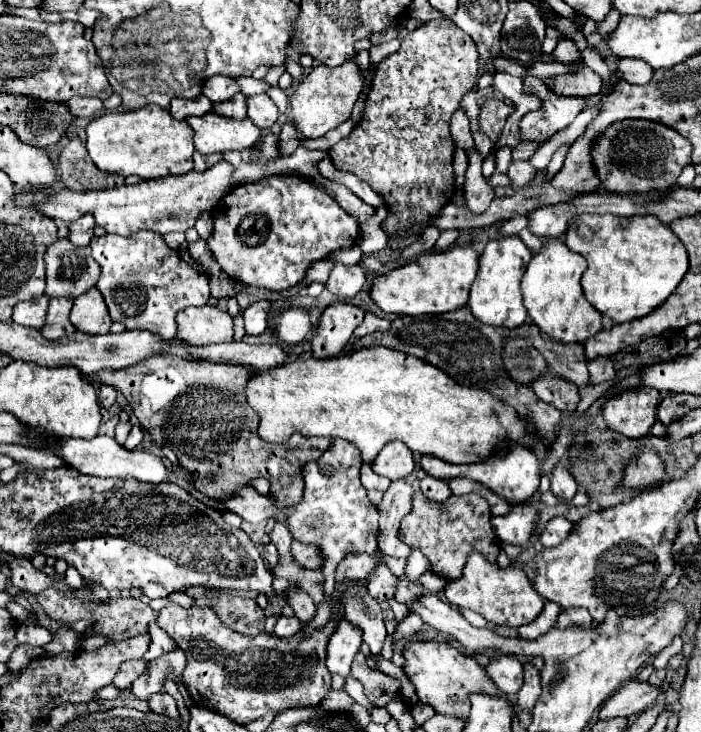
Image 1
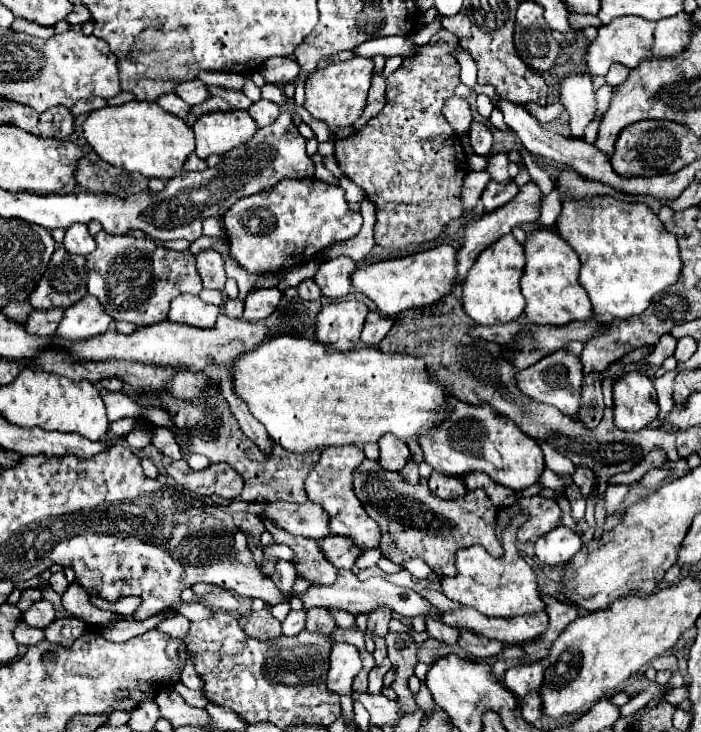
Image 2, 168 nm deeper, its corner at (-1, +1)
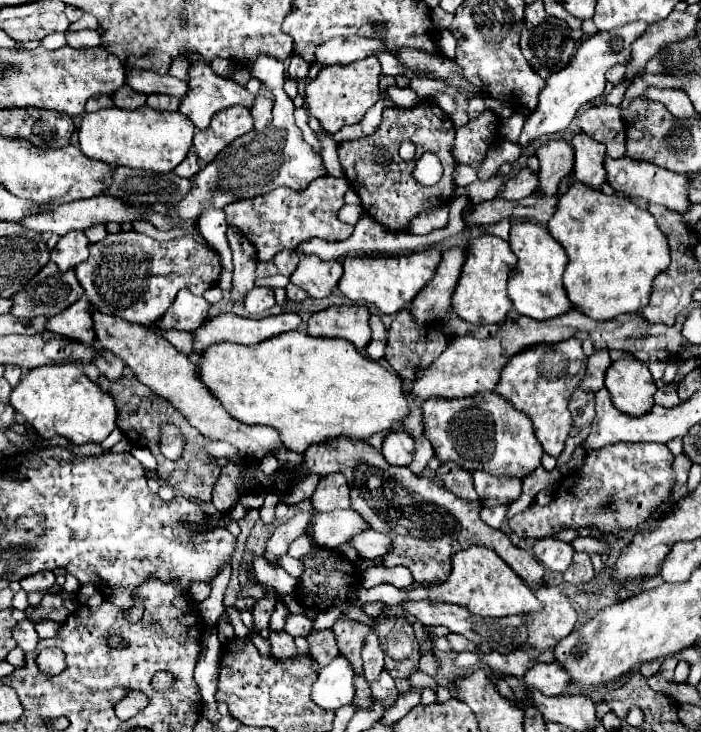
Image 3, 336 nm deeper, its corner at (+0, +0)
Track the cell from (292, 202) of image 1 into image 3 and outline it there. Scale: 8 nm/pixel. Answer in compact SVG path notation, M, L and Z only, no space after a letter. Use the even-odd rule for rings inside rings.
M322 176L316 178L306 190L294 192L290 188L276 188L268 194L238 200L224 208L226 222L236 226L258 250L258 260L272 260L280 250L296 250L302 240L322 238L330 242L346 240L352 234L352 226L338 220L338 210L344 206L344 194L350 188L346 178Z

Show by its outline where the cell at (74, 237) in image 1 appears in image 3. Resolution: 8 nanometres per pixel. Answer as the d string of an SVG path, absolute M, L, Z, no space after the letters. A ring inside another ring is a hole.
M68 232L60 238L56 248L50 252L50 260L58 266L58 272L76 268L88 258L88 238L84 232Z

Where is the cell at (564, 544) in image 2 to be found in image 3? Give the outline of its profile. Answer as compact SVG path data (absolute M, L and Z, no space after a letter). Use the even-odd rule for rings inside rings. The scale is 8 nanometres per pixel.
M542 538L534 542L534 556L538 562L542 562L546 568L554 572L566 572L572 564L574 548L566 542L554 540L554 538Z

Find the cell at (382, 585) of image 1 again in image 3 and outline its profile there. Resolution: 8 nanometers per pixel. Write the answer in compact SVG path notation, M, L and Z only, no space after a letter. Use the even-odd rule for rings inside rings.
M374 632L366 636L366 646L362 650L362 674L368 684L374 684L384 666L384 652L380 648L380 640Z

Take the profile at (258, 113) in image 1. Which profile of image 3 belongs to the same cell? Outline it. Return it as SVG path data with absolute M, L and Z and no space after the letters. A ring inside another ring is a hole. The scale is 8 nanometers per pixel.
M256 96L250 112L254 116L254 128L256 130L266 128L272 122L272 100L264 96Z

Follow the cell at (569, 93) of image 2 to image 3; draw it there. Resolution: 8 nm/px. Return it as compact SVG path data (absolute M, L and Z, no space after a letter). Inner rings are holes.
M574 136L572 148L576 154L574 178L592 188L600 188L606 182L606 168L604 168L606 146L598 144L590 136Z

